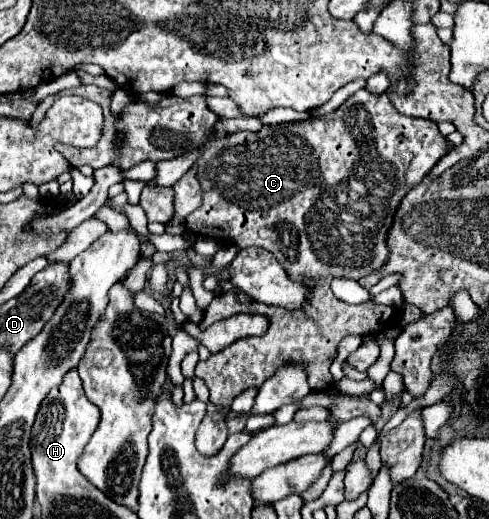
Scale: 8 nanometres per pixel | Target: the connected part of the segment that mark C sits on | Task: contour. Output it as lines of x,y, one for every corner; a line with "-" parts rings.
80,85
74,89
68,89
64,93
70,95
82,95
86,99
96,101
104,109
104,135
100,143
92,149
76,149
58,143
56,149
70,161
72,167
90,165
92,169
98,167
132,167
142,161
166,161
174,159
178,155
184,155
186,151
200,149
200,157
196,159
198,169
198,181
204,195
204,205
198,207
192,215
186,219
186,229
190,233
202,235
202,237
214,237
220,243
234,243
240,249
244,247
262,247
268,249
280,265
284,265
286,273
296,281
310,281
312,297
310,301
298,309
298,311
286,311
282,307
268,307
264,303
252,303
242,305
236,301
232,293
220,293
212,299
208,309
204,311
204,319
200,321
200,329
210,327
216,321
228,319
238,313
250,313
250,315
264,315
268,319
268,331
260,337
244,337
228,345
218,355
210,355
204,363
196,365
196,377
204,379
210,389
210,401
222,407
232,405
234,397
250,387
260,387
272,373
276,373
282,365
300,365
308,375
308,385
312,391
324,391
332,385
330,365
336,357
338,343
350,335
370,335
380,333
392,327
394,309
376,305
376,303
360,303
360,305
348,305
334,297
330,289
330,281
334,277
348,277
348,279
360,279
378,267
386,263
388,247
386,247
386,235
392,225
396,207
400,199
420,183
424,175
430,173
430,169
444,157
452,145
442,137
438,131
438,125
430,119
414,119
400,115
388,95
370,95
368,91
354,93
346,103
340,105
340,109
332,111
330,117
310,117
306,121
286,123
286,125
262,125
260,131
238,131
230,133
222,141
214,141
214,125
220,121
216,113
212,113
206,105
204,95
192,95
192,97
176,97
168,95
162,101
170,101
152,107
146,101
130,101
120,115
114,115
110,109
112,93
106,89
100,89
96,85

